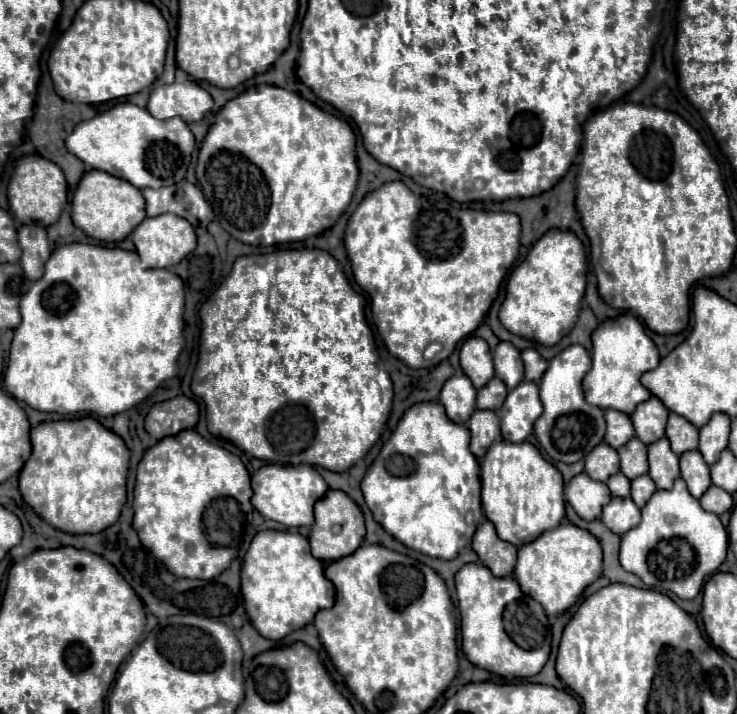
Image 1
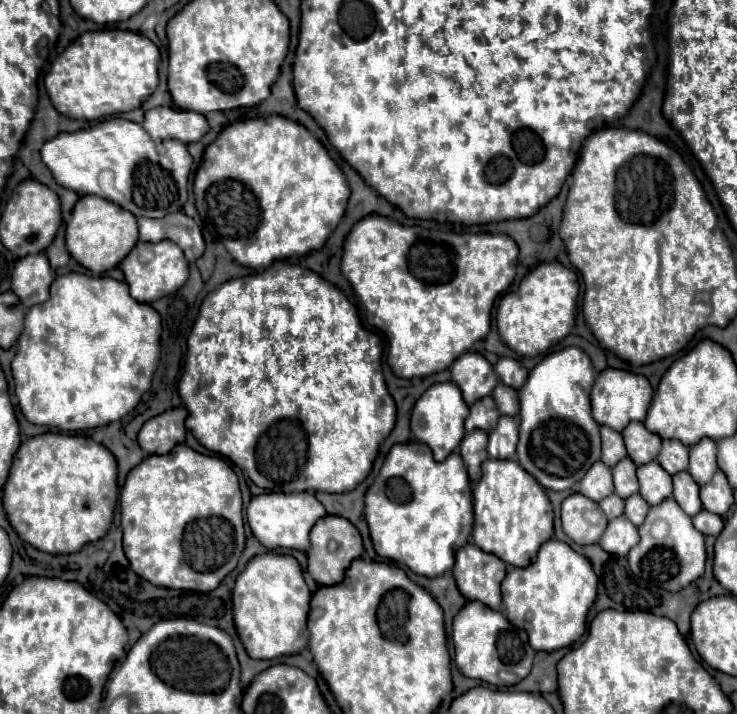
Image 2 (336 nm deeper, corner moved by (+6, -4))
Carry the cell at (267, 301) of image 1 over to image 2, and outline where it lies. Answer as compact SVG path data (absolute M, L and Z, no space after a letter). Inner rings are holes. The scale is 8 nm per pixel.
M274 262L270 268L262 272L224 282L202 300L200 314L188 336L186 364L178 382L178 394L184 406L188 408L188 420L186 420L188 431L196 436L196 440L206 450L230 458L238 468L242 468L248 474L248 478L258 488L264 490L276 488L276 492L340 494L354 490L370 474L374 458L378 454L378 446L390 434L396 422L396 406L386 390L380 360L382 360L382 340L360 324L356 306L336 286L320 278L316 272L308 268L300 268L298 264Z

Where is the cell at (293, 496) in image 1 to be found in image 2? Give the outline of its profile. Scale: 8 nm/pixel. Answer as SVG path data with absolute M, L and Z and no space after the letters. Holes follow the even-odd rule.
M270 492L254 496L252 502L246 508L246 520L254 534L254 538L270 548L270 550L308 550L308 534L316 520L324 518L326 510L324 506L314 498L310 492L296 492L296 494L284 494L284 492Z

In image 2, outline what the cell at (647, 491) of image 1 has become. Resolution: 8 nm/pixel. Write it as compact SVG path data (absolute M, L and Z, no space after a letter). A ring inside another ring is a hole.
M634 494L630 498L626 498L626 510L624 510L624 516L634 524L634 526L640 526L644 522L644 516L648 514L650 506L648 502L640 496L640 494Z

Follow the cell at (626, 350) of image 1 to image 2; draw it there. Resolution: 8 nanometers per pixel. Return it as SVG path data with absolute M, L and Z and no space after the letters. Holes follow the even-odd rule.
M608 368L596 378L596 384L592 388L592 416L598 424L610 426L616 432L622 432L626 428L626 424L632 420L644 422L646 412L652 402L652 394L654 392L644 376L638 376L638 374L632 374L626 370Z

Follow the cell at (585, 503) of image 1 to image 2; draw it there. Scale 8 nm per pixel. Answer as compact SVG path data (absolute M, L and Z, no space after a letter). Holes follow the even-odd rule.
M570 494L562 502L562 530L576 544L596 544L604 534L608 520L594 500L582 494Z

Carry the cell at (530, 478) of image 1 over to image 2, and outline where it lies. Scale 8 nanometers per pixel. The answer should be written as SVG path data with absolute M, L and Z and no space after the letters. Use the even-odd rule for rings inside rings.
M492 460L482 464L480 486L474 486L474 532L472 542L510 566L528 566L538 548L552 538L552 504L546 490L516 460Z

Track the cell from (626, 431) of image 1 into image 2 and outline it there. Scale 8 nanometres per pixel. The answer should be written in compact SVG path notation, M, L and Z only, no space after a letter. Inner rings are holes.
M602 426L600 432L602 432L602 462L608 464L608 468L614 468L622 458L626 458L626 448L624 448L622 436L620 436L620 432L616 432L608 426Z

